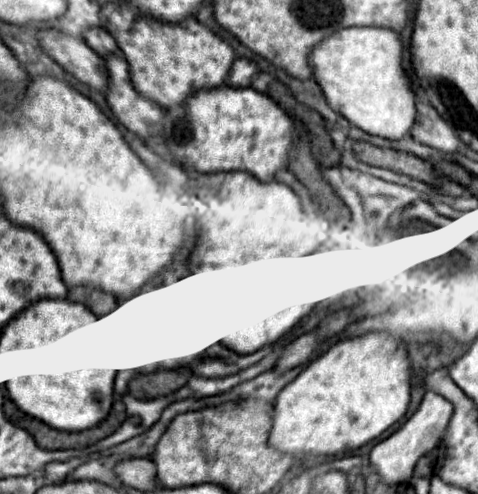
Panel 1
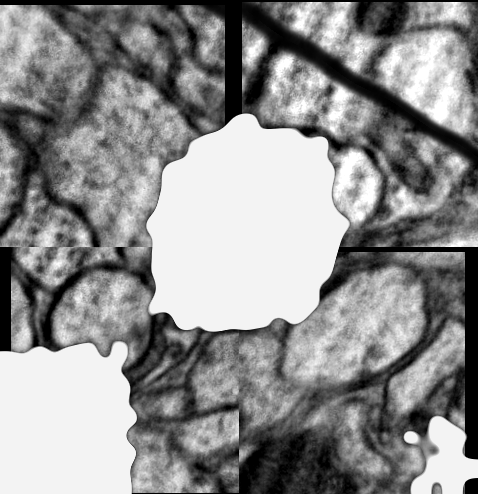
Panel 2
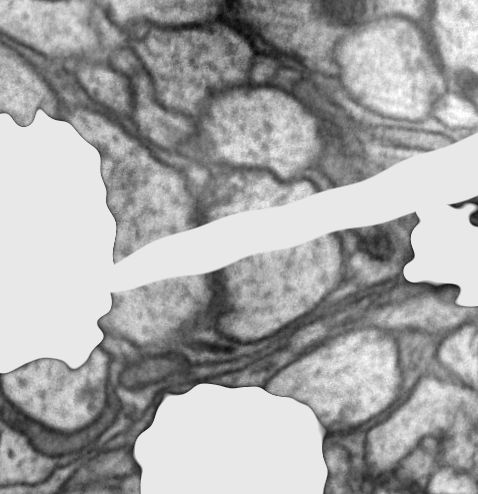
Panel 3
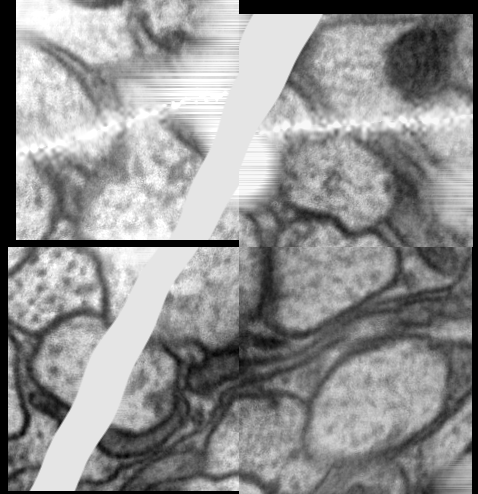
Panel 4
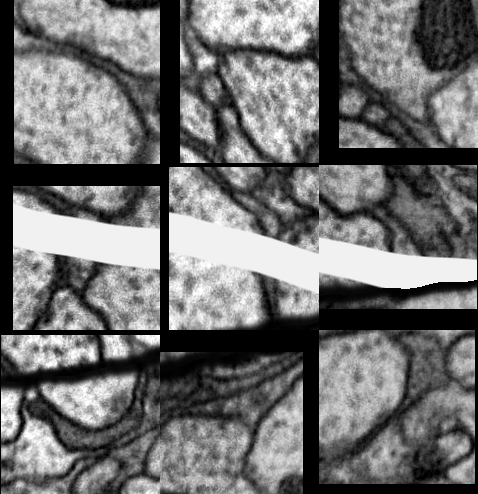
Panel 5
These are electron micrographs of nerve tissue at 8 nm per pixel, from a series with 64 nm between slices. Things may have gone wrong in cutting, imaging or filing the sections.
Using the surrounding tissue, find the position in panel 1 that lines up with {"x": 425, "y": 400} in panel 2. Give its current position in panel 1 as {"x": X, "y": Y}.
{"x": 409, "y": 470}

